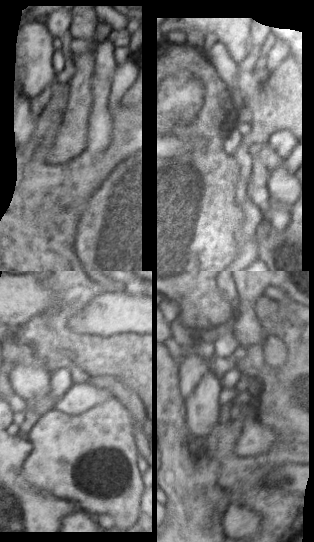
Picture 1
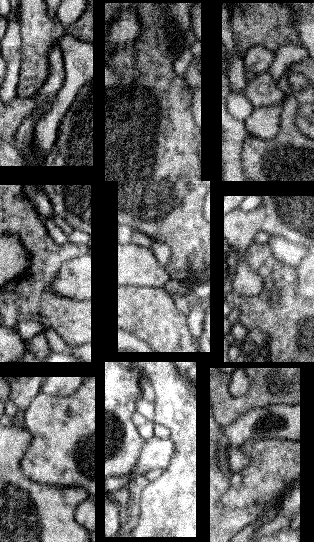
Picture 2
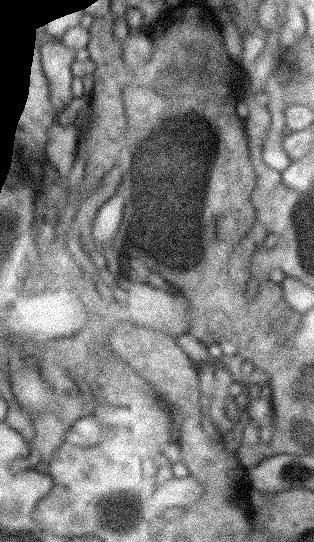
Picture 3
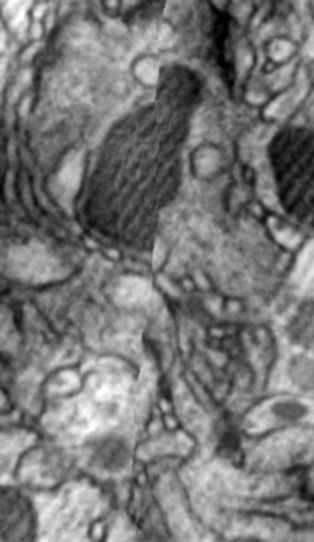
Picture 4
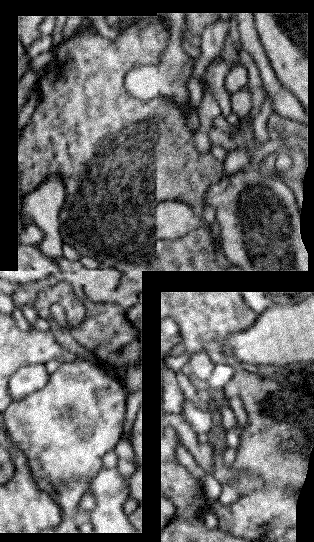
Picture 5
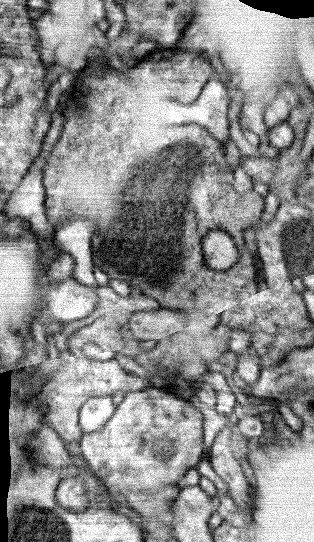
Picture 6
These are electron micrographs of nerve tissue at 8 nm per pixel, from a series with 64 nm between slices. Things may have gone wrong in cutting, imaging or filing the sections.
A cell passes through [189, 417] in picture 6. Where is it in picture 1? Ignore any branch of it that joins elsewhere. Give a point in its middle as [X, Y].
[92, 455]

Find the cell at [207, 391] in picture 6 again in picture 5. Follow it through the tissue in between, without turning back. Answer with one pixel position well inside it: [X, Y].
[134, 380]

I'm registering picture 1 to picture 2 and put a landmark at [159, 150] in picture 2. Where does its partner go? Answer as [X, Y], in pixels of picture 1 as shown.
[199, 224]

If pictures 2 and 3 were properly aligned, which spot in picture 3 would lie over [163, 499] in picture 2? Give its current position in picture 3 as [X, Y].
[173, 538]

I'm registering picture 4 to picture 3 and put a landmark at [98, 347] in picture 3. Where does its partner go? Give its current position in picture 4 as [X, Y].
[78, 299]

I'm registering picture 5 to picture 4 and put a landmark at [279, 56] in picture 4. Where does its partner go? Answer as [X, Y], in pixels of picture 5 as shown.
[240, 109]

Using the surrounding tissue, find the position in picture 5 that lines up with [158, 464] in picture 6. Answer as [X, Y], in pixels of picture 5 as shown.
[79, 443]

